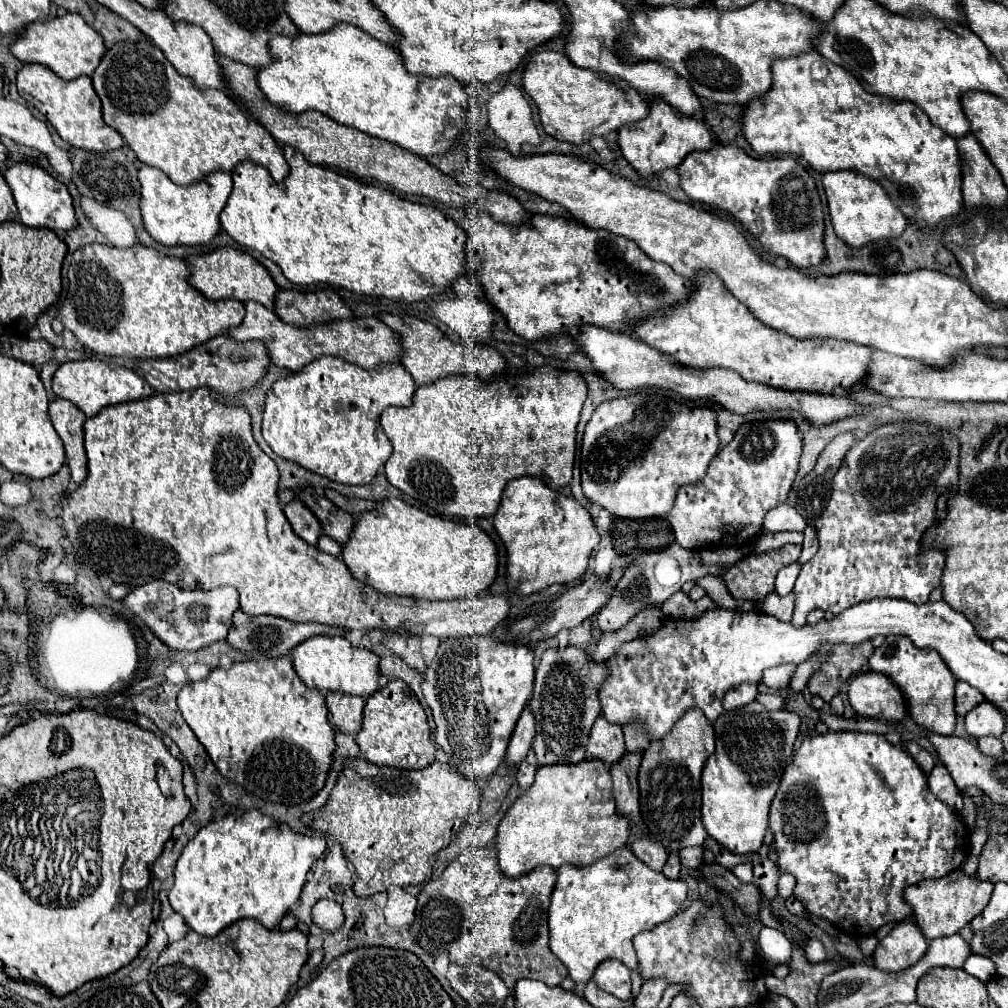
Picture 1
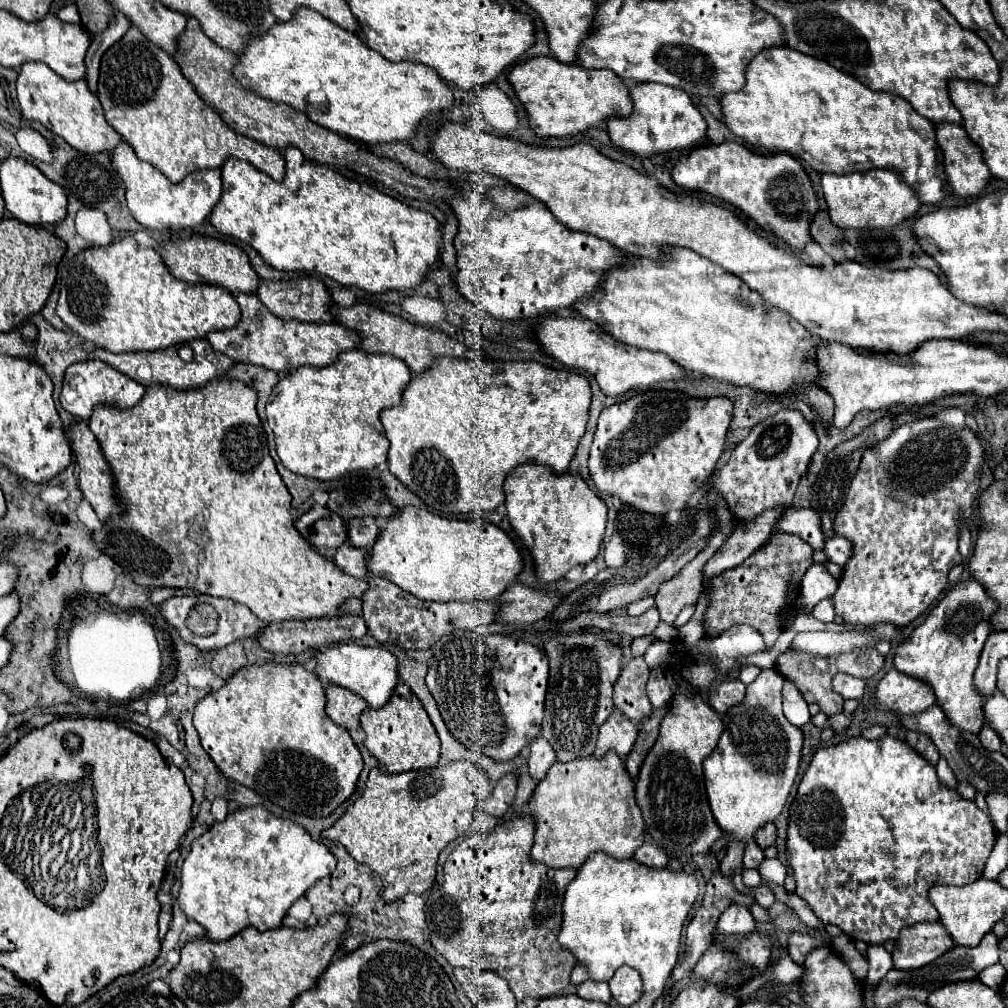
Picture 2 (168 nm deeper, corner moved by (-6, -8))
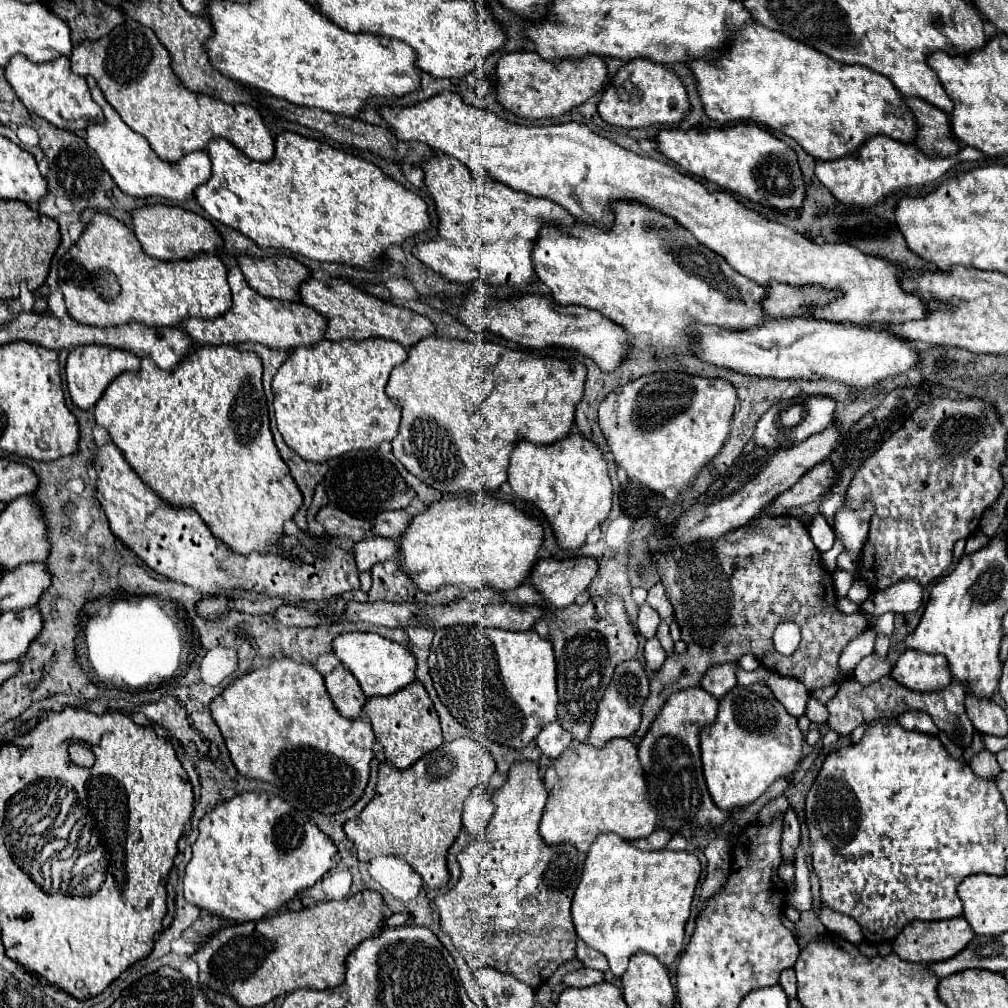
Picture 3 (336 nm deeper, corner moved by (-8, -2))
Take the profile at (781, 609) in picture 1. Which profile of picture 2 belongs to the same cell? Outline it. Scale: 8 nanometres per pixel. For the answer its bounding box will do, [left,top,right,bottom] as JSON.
[800,563,838,613]

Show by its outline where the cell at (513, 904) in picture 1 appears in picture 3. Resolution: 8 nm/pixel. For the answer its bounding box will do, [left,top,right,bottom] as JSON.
[432,761,586,989]

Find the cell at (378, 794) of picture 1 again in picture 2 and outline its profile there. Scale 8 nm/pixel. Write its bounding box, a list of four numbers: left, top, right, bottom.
[322,759,490,901]

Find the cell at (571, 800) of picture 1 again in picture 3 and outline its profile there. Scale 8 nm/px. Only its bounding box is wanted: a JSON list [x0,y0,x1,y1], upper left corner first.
[540,739,656,853]

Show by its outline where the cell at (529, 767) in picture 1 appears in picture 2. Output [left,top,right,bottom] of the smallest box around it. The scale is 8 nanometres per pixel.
[528,737,556,781]

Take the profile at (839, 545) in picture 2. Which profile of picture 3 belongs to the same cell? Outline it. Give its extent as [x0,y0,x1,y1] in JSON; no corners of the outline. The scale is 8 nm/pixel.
[834,503,872,553]

